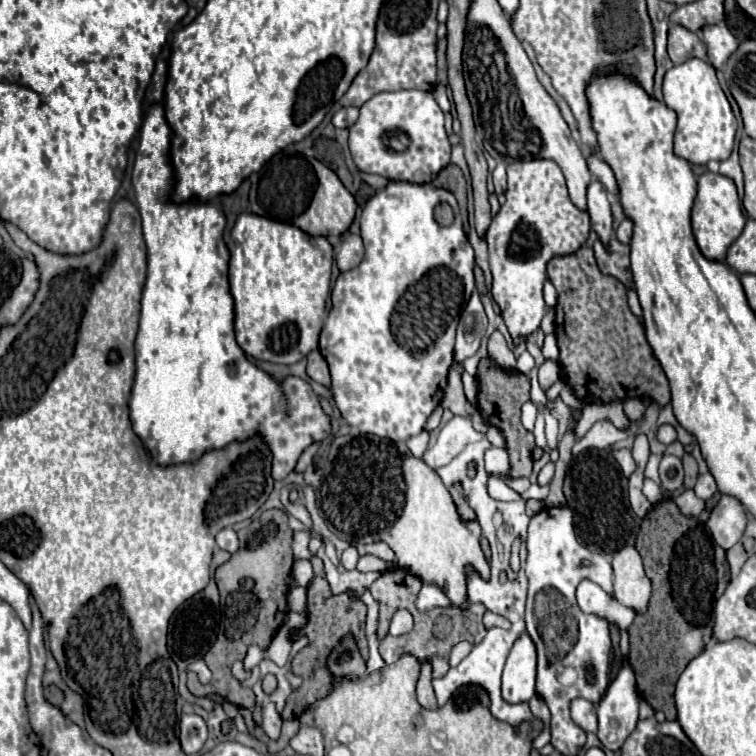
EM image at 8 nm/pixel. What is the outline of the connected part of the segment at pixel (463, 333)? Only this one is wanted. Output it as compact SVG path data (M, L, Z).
M472 292L466 308L462 310L456 330L456 350L454 350L456 362L464 362L468 356L472 356L478 350L480 340L486 332L486 324L488 320L480 296L478 292Z

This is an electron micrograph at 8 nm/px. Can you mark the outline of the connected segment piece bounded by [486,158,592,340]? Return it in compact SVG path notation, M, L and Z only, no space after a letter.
M534 158L508 166L506 202L492 220L486 242L492 268L492 296L502 310L502 318L514 340L534 334L546 314L542 286L546 264L556 256L578 252L590 234L590 216L576 208L568 196L566 180L554 160Z

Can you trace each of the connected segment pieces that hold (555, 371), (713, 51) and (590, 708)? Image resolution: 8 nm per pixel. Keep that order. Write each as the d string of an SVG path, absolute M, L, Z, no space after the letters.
M544 360L544 364L538 368L538 380L542 390L548 390L556 380L560 380L560 368L552 360Z
M724 24L704 26L702 28L702 41L706 45L708 62L718 70L726 64L726 60L734 54L739 42Z
M576 698L572 702L572 720L584 730L584 732L598 732L598 718L596 708L592 702L584 698Z

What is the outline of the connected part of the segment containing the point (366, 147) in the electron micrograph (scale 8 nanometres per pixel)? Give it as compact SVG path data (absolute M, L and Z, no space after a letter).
M380 92L360 108L360 118L348 132L352 158L362 172L410 184L430 184L436 174L450 164L450 142L444 130L444 114L432 92Z

